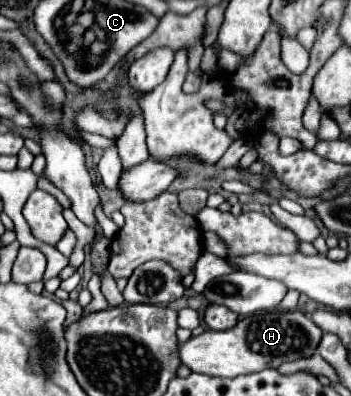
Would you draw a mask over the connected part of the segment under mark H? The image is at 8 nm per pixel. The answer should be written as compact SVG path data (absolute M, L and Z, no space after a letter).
M260 311L240 319L234 329L204 331L198 337L178 343L178 359L180 365L186 365L194 373L210 377L238 377L266 367L276 369L284 361L308 357L316 351L320 337L322 331L300 311Z

